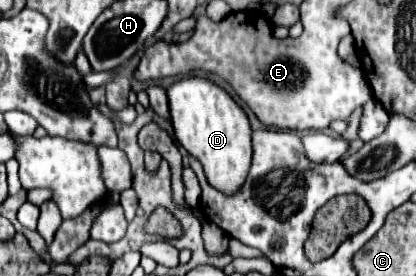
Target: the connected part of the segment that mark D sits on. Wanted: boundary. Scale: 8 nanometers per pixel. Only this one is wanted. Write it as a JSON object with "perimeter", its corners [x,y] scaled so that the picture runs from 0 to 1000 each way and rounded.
{"perimeter":[[[457,275],[404,312],[409,428],[423,507],[486,587],[500,659],[543,703],[563,703],[582,667],[606,580],[601,442],[563,355],[505,283]]]}

